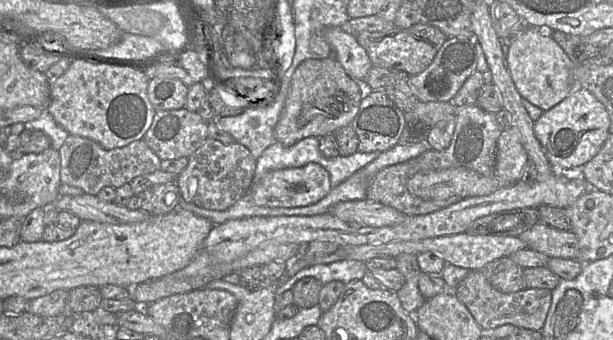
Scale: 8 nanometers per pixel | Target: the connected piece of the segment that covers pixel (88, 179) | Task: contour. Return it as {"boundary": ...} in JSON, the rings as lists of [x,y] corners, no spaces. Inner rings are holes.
{"boundary":[[[69,134],[59,153],[61,184],[81,188],[85,193],[96,196],[106,186],[117,189],[138,176],[161,169],[160,158],[143,139],[121,148],[105,149],[91,139]]]}

